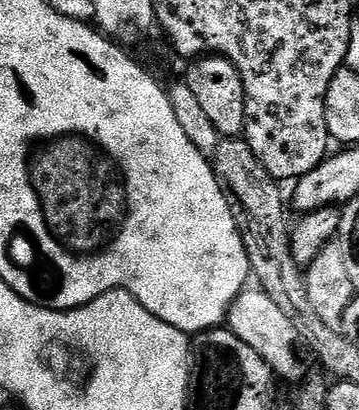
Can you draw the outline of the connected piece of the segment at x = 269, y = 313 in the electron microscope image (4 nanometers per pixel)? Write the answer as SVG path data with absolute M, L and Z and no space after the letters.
M252 287L237 295L236 301L229 307L226 315L228 330L231 330L244 344L250 345L267 361L274 374L281 380L301 382L307 368L297 355L299 340L297 333L288 318L272 299L262 290Z

